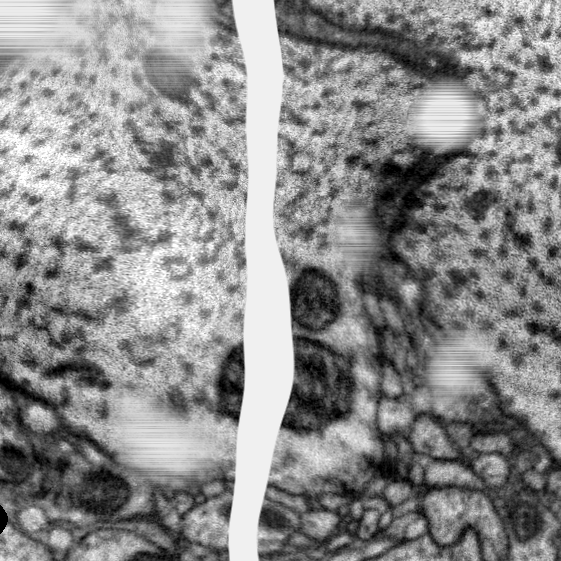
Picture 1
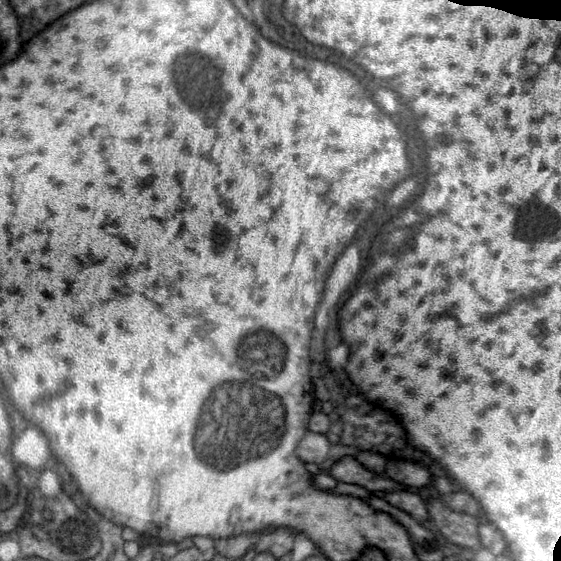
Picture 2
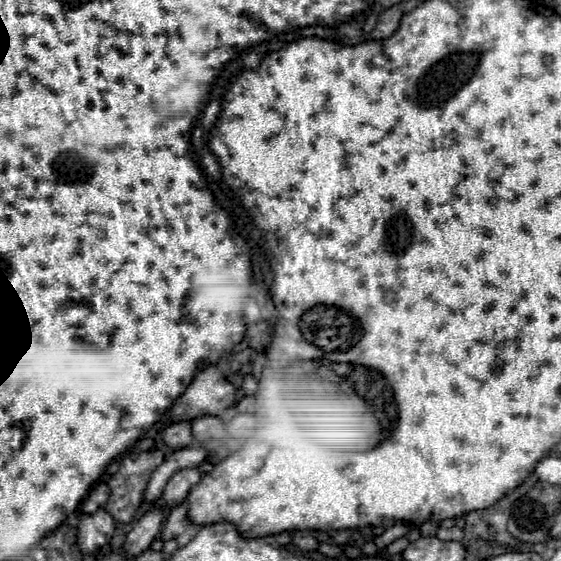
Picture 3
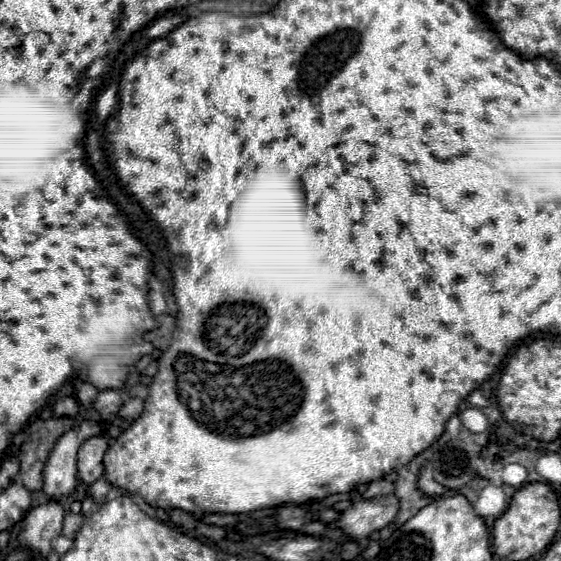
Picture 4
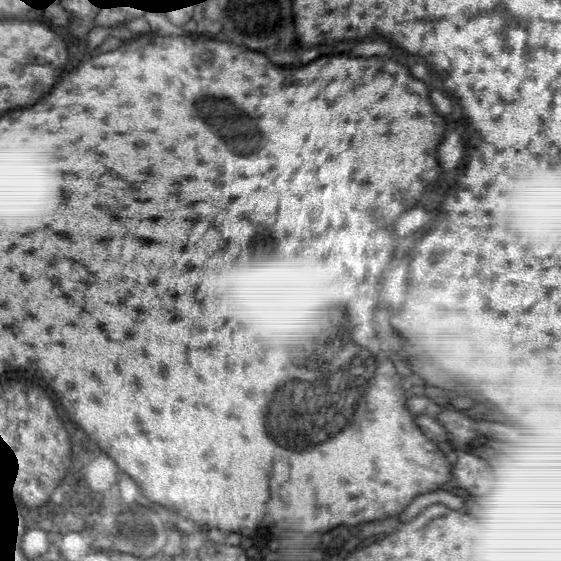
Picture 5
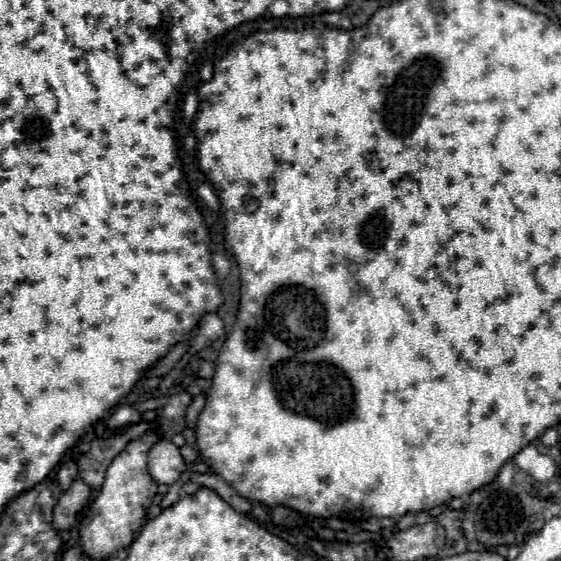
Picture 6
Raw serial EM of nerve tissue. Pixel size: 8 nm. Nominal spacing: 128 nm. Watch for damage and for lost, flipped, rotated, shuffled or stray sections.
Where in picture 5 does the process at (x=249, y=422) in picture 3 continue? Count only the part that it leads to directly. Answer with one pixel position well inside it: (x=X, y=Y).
(x=430, y=428)

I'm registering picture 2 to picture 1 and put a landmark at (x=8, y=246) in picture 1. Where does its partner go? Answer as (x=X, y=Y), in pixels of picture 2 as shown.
(x=26, y=245)

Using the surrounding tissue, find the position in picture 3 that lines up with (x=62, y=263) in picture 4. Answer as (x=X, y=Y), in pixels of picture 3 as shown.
(x=164, y=273)

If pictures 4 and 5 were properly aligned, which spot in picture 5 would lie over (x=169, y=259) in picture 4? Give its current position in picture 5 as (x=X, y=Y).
(x=384, y=249)

